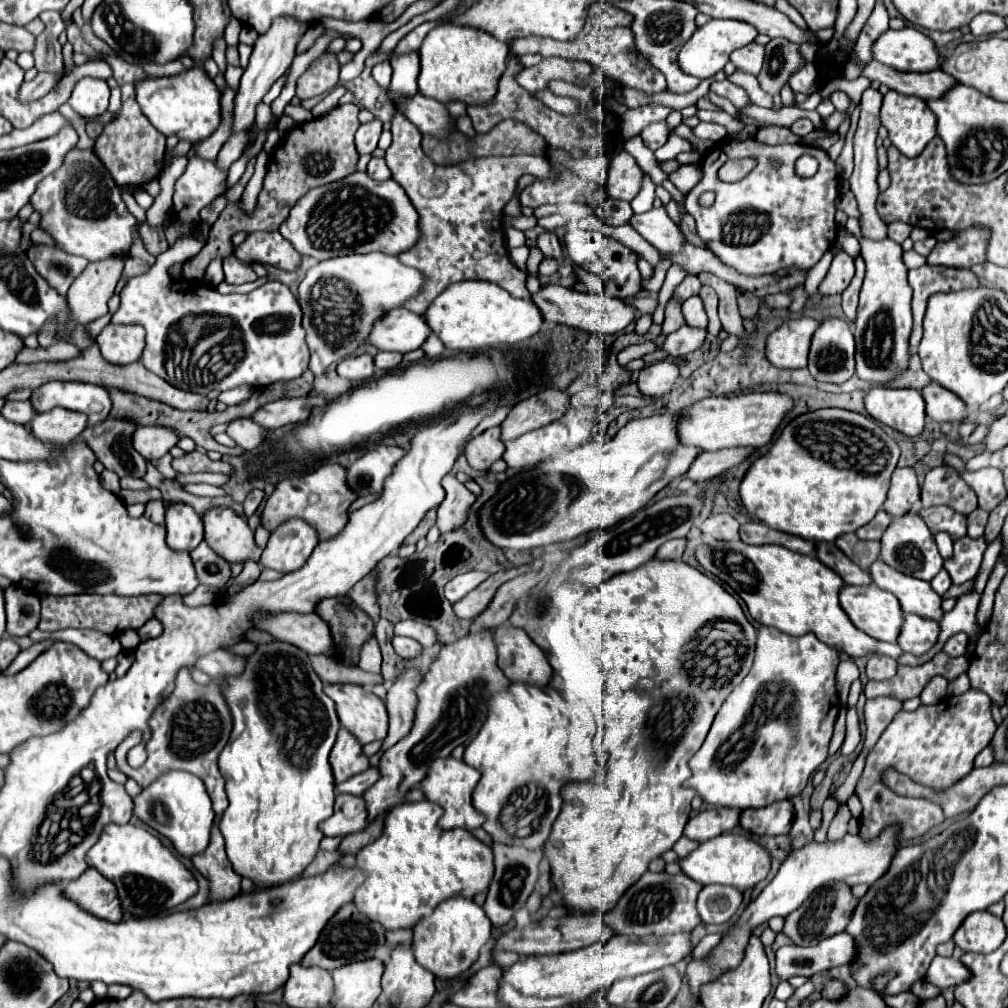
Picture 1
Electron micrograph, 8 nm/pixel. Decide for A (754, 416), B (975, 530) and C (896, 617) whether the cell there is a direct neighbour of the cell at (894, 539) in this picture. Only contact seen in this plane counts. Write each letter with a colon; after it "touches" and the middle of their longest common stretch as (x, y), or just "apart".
A: apart
B: apart
C: apart

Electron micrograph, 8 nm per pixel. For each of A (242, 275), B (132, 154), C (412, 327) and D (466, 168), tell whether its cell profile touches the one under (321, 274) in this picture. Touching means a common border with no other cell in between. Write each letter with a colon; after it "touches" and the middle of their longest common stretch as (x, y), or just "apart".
A: apart
B: apart
C: touches (378, 317)
D: touches (416, 270)

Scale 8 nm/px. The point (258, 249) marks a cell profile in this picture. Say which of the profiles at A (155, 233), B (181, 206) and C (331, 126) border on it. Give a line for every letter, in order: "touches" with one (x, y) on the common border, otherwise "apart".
A: apart
B: apart
C: touches (263, 230)

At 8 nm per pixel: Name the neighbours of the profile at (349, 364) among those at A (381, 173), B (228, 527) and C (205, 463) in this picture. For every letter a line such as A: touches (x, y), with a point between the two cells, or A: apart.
A: apart
B: apart
C: apart

